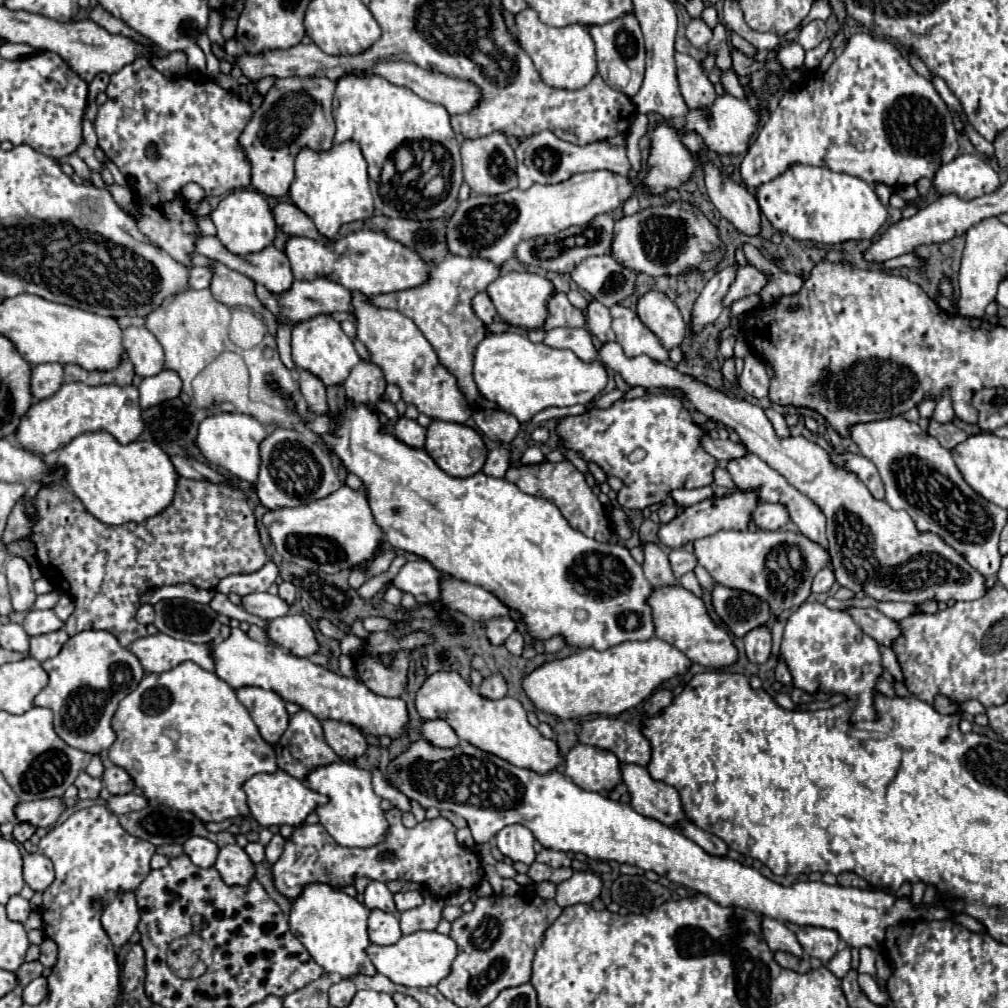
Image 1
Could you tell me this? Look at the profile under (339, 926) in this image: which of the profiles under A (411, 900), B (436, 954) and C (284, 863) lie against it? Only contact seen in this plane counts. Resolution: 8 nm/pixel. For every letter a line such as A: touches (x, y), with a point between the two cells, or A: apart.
A: apart
B: touches (370, 958)
C: touches (318, 883)

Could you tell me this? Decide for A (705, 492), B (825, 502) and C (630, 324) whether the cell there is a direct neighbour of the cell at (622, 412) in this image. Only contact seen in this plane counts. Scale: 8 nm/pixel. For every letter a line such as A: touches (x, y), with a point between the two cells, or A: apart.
A: touches (688, 489)
B: touches (657, 390)
C: apart

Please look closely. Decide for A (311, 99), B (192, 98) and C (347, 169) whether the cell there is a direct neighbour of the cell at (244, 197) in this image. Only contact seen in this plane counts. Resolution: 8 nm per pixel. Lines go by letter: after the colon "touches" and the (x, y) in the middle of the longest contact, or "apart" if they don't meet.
A: touches (260, 192)
B: touches (236, 189)
C: apart

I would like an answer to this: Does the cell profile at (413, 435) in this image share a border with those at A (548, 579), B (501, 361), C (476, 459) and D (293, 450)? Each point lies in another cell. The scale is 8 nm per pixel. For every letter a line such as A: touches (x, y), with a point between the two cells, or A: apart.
A: touches (405, 443)
B: apart
C: touches (425, 438)
D: apart

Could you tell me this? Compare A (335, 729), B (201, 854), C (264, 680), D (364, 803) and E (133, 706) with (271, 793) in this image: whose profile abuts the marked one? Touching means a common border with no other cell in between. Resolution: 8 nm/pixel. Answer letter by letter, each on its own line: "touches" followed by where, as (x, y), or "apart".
A: apart
B: apart
C: apart
D: touches (318, 793)
E: touches (244, 790)

